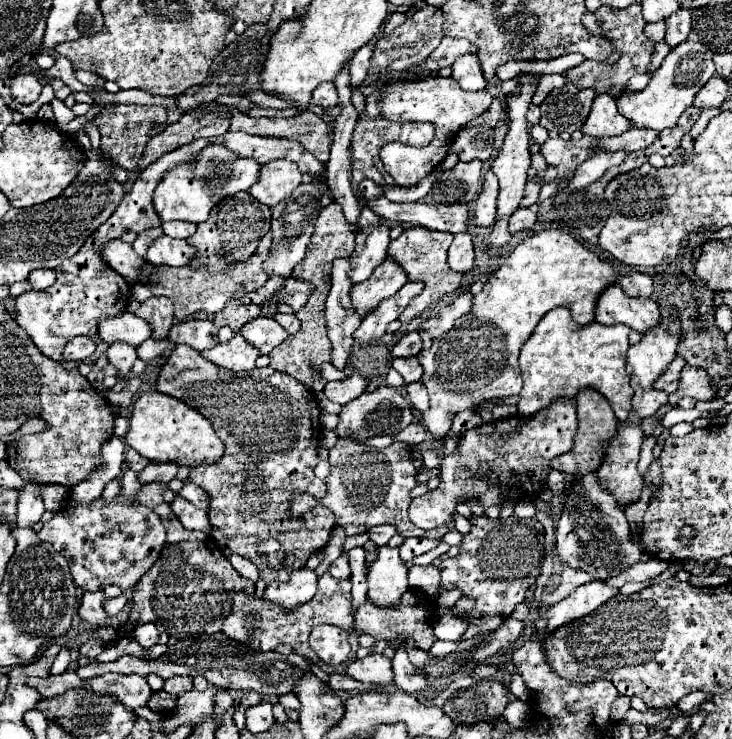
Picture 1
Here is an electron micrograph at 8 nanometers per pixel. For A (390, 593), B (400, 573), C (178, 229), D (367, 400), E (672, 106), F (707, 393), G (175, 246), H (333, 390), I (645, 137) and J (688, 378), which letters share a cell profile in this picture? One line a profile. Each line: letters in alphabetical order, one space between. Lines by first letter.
A B
C
D
E
F J
G
H
I

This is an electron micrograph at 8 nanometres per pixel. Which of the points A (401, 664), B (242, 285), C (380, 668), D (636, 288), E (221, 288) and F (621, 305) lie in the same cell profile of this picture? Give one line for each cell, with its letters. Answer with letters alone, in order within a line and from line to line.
A
B E
C
D
F

